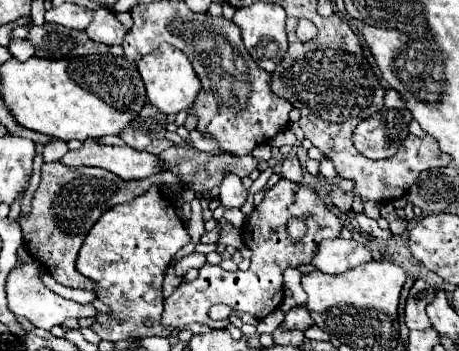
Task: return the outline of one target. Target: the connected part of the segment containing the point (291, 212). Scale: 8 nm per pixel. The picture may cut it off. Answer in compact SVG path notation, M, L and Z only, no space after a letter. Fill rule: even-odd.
M280 179L272 189L268 189L264 201L254 207L252 215L244 221L242 239L248 249L252 249L252 263L248 271L224 271L218 265L204 265L200 275L190 281L182 283L170 297L164 301L164 313L160 319L162 327L170 327L172 331L180 331L184 325L190 323L204 323L212 329L224 329L230 324L229 319L212 321L208 317L208 309L216 303L230 305L234 309L244 309L248 313L256 313L260 309L278 309L284 299L284 269L308 265L314 259L314 249L318 241L340 237L344 229L344 219L338 217L316 193L312 187L294 185L286 179ZM290 217L304 217L308 221L308 233L300 241L290 241L286 237L286 221Z

